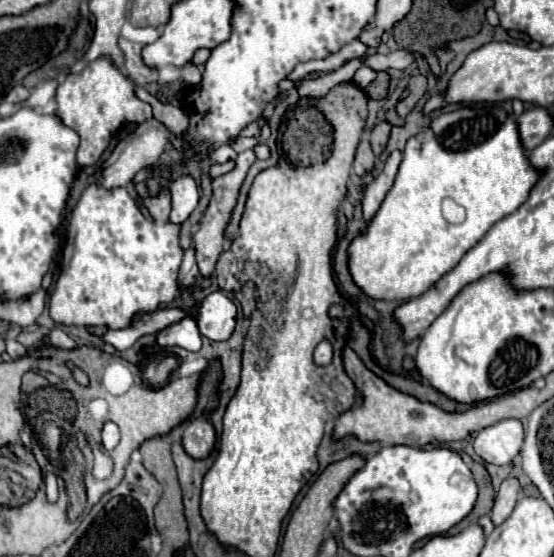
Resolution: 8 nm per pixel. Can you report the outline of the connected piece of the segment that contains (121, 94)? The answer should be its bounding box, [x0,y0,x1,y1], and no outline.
[56,57,152,165]

